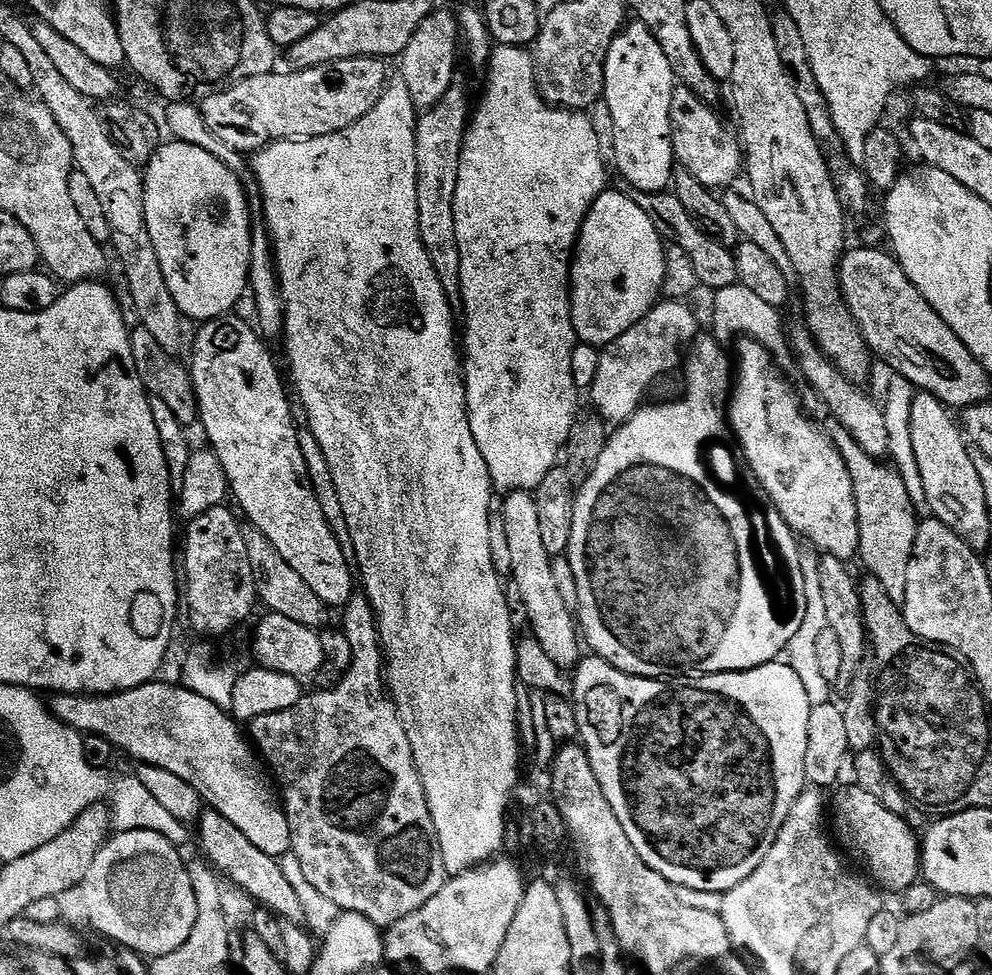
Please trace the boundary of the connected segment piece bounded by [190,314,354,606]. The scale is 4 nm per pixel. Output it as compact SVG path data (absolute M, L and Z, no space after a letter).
M236 314L201 323L199 328L200 333L192 344L190 363L192 385L196 387L196 402L200 406L198 420L201 425L204 423L207 443L218 454L222 470L226 470L231 499L240 503L239 511L246 520L248 515L247 523L270 538L274 550L302 574L302 582L322 598L325 606L347 604L354 591L354 572L342 554L338 538L322 515L318 498L314 498L306 474L306 458L302 458L302 446L298 442L298 424L292 421L292 404L261 333L253 325L252 329L246 321L239 320Z

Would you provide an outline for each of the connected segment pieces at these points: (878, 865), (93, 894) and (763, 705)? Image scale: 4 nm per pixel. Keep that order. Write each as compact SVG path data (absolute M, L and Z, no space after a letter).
M849 786L836 796L835 835L837 837L840 835L864 859L869 872L867 875L881 889L889 888L897 894L903 893L915 883L922 872L920 863L922 844L906 821L904 816L886 810L886 806L882 806L878 798L874 798L874 794L861 788Z
M134 828L117 831L98 850L82 885L84 904L88 907L88 920L104 936L113 940L113 945L129 952L137 952L145 958L174 954L190 938L194 922L198 922L197 885L180 857L181 849L171 844L160 832Z
M588 654L574 669L576 681L570 684L570 700L576 709L578 740L588 751L590 766L594 766L602 794L606 794L606 802L610 802L614 814L618 814L618 822L622 822L622 830L626 830L626 838L630 838L630 846L638 850L642 862L646 862L646 866L662 874L662 878L676 887L723 894L738 886L738 882L750 878L750 874L758 870L762 858L766 858L770 846L774 846L794 802L798 802L800 795L806 791L806 738L810 730L810 710L813 704L810 698L806 698L806 686L802 686L802 678L798 678L795 667L791 663L780 663L763 664L745 672L719 672L713 676L679 675L651 680L645 676L626 674L610 666L610 662L601 656Z

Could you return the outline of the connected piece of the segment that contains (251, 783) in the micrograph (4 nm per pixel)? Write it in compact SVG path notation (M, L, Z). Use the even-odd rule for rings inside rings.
M160 683L143 684L125 692L111 694L58 692L51 697L50 707L52 713L74 731L89 737L101 736L106 743L121 748L126 755L133 756L141 765L161 767L162 770L178 775L183 782L188 782L197 791L201 801L211 811L222 814L222 818L230 818L230 822L234 822L234 826L238 826L238 830L242 830L242 834L246 834L246 838L250 838L250 842L254 842L254 846L258 846L262 854L283 858L292 850L290 822L269 773L262 767L245 733L244 736L240 733L241 725L225 709L214 706L214 702L194 694L189 688L179 683Z

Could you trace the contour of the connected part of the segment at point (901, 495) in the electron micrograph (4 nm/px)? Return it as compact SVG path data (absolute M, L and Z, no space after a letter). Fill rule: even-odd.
M829 419L826 431L835 444L846 470L850 470L850 482L854 486L854 502L858 506L858 534L860 550L858 560L868 569L867 575L873 576L882 584L886 594L894 598L896 605L903 605L906 598L906 566L914 550L914 538L918 517L906 491L906 482L896 473L895 467L881 462L877 457L866 454L858 442L837 420Z

